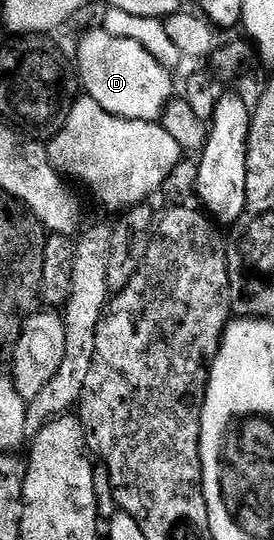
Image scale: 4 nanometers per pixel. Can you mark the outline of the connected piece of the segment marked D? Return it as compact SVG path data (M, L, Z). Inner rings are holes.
M104 29L84 34L78 42L78 67L84 92L109 114L126 118L129 121L157 121L165 105L172 100L172 72L160 65L159 59L151 54L141 43L131 38L118 38Z

